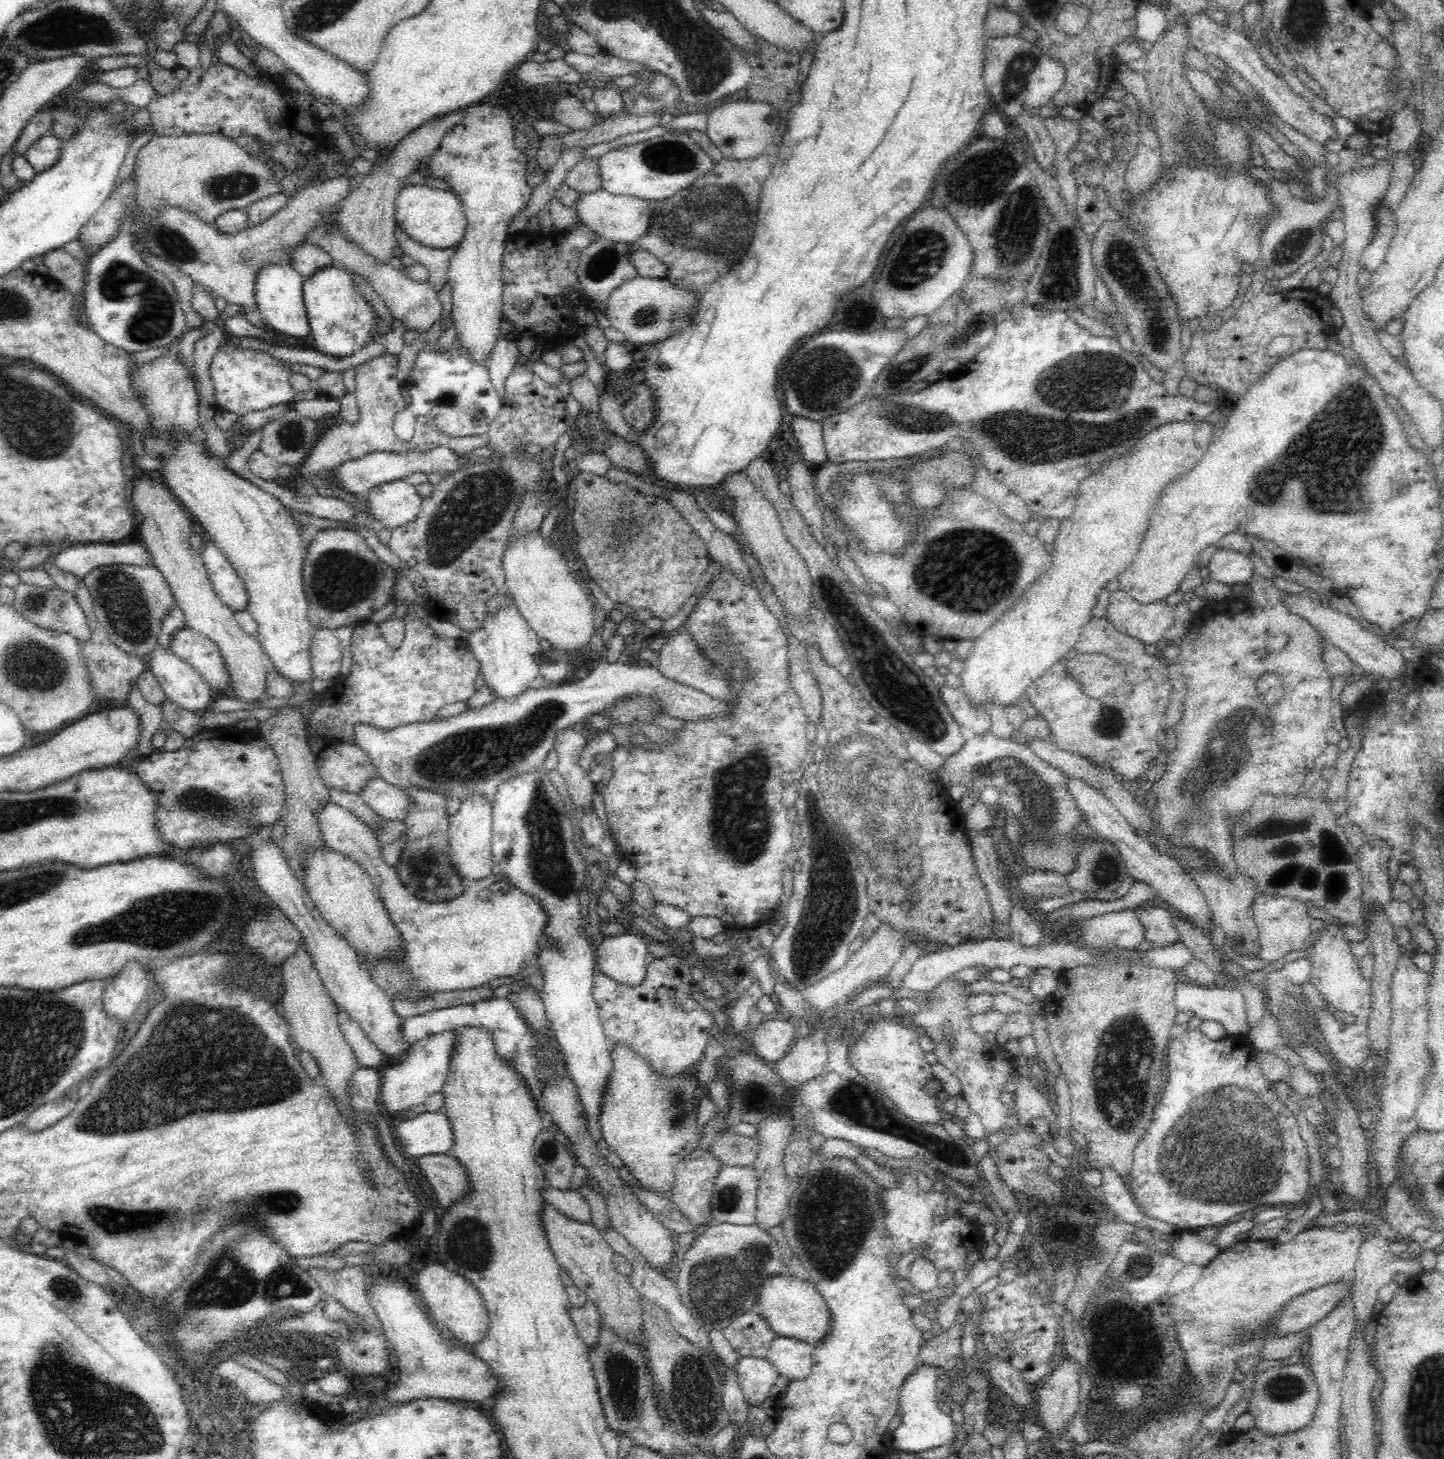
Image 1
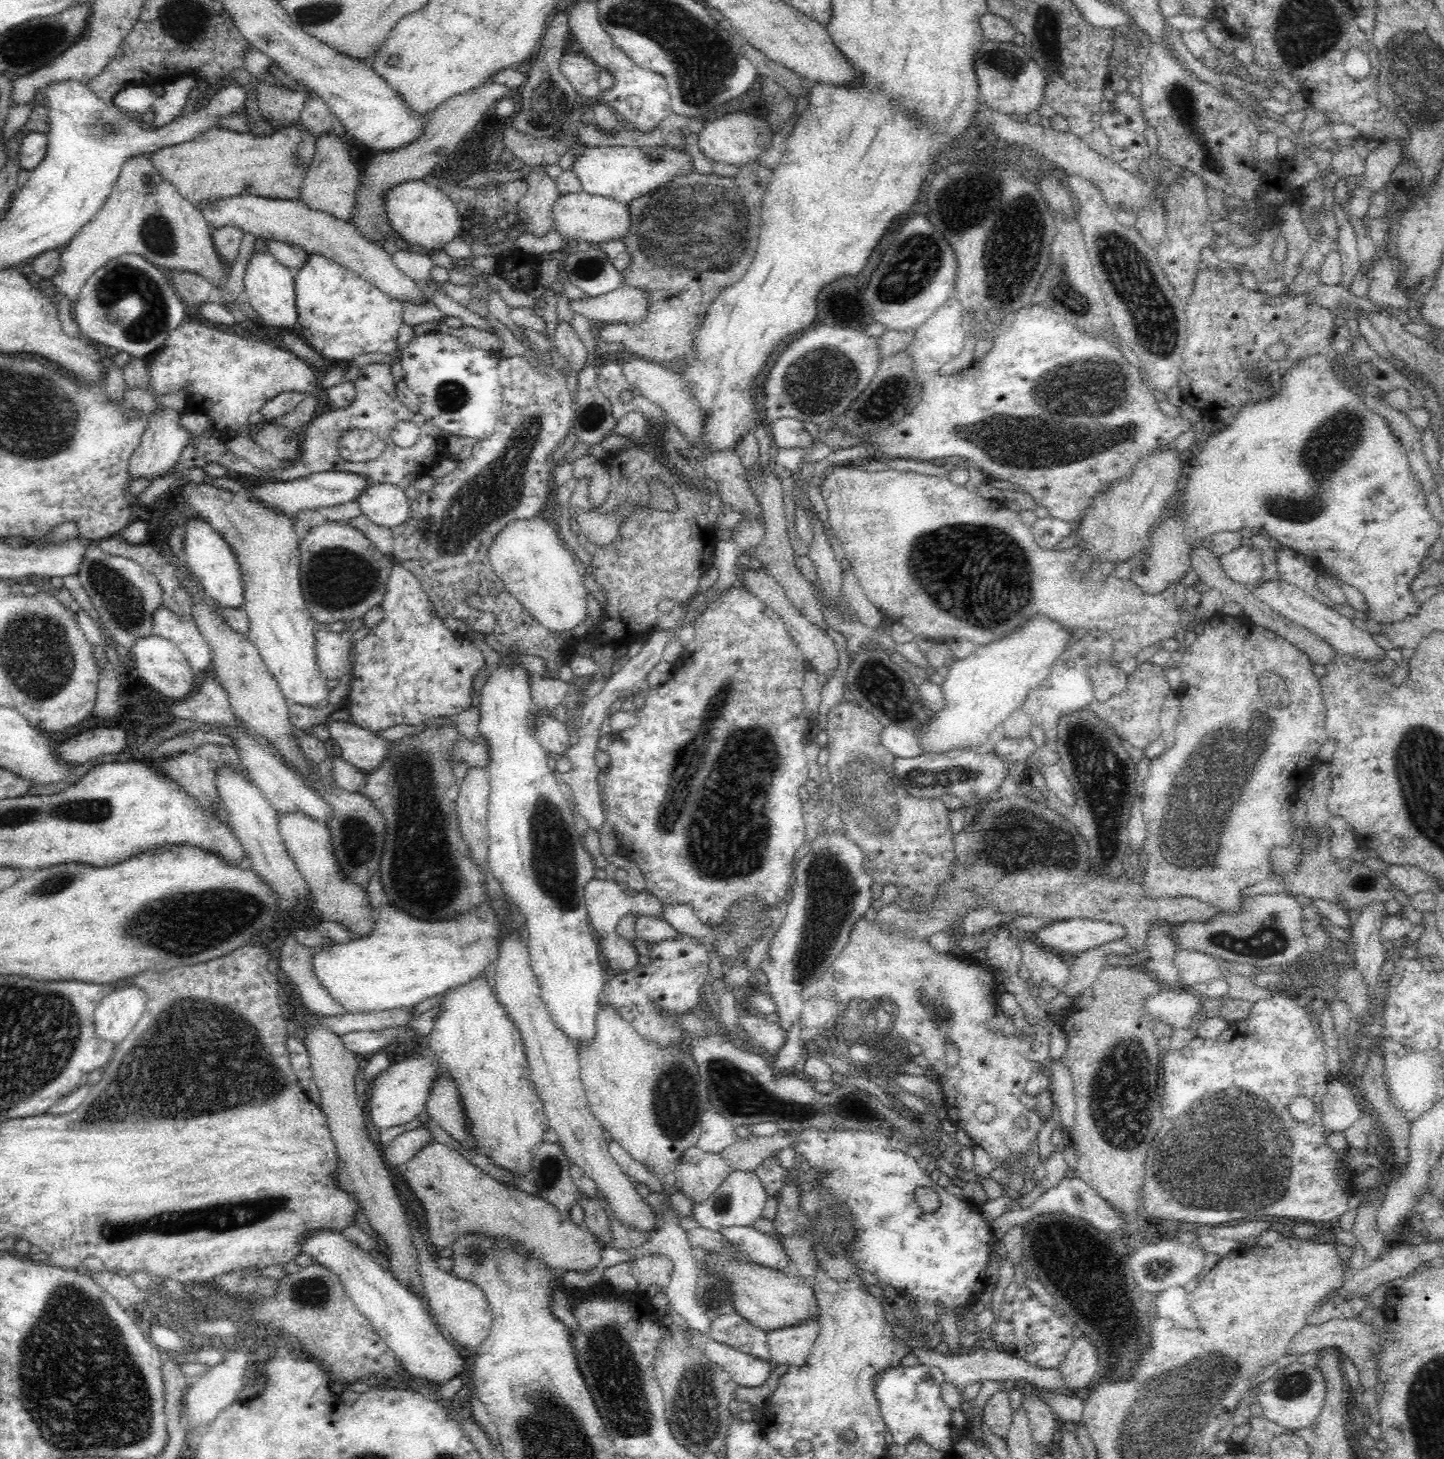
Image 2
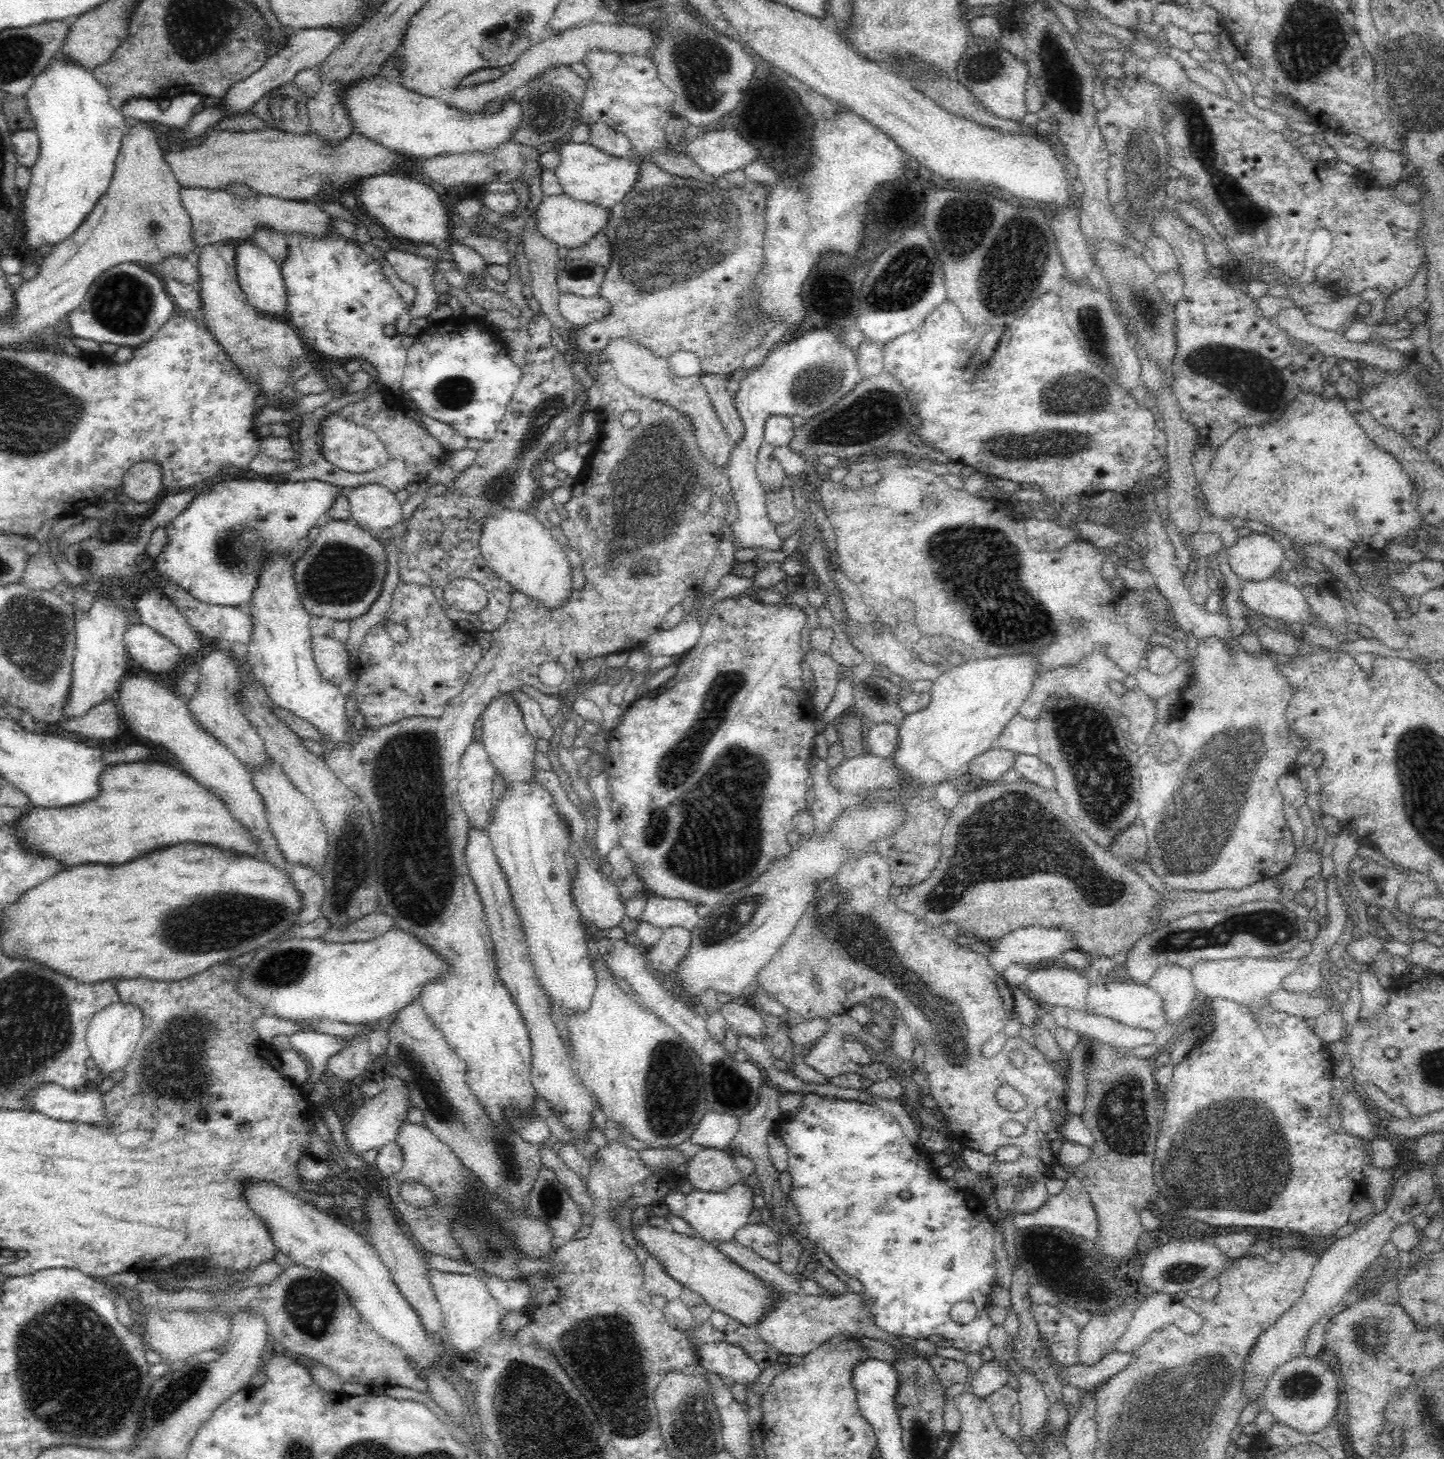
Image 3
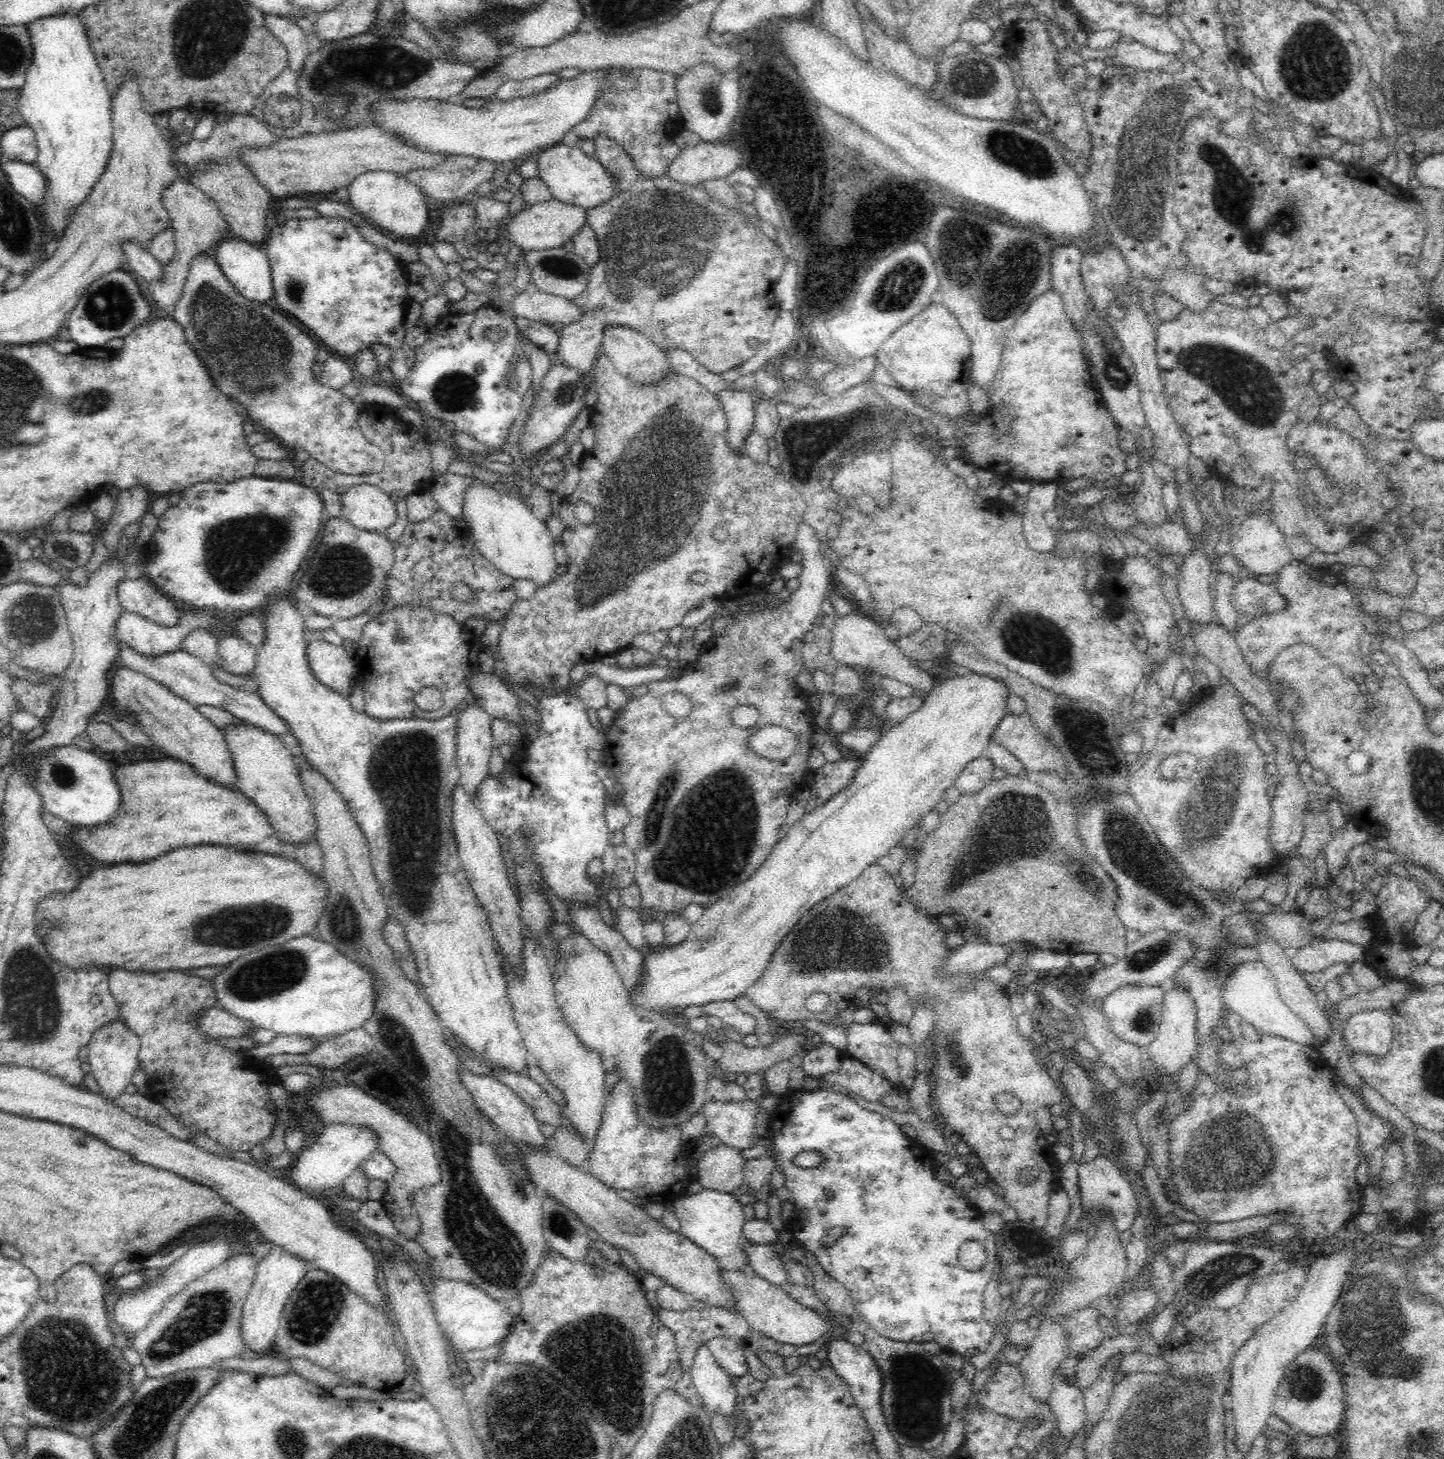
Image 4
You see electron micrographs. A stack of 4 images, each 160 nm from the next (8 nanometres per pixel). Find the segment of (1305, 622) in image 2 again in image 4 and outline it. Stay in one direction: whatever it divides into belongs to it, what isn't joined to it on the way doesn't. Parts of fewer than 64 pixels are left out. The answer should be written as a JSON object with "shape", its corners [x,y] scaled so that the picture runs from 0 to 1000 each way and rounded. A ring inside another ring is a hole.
{"shape":[[[860,396],[852,406],[852,411],[859,422],[872,423],[875,420],[889,418],[891,411],[883,404],[883,402],[874,400],[871,398]]]}

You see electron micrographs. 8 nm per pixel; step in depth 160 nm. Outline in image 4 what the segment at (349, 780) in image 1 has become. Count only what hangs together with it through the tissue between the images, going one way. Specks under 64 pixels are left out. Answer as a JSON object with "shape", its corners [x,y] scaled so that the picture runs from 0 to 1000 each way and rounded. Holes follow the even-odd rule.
{"shape":[[[283,415],[269,418],[256,424],[253,428],[247,441],[248,444],[244,452],[247,456],[247,465],[251,466],[253,489],[264,493],[283,493],[284,491],[302,493],[313,489],[325,477],[322,465],[325,461],[330,459],[331,444],[335,443],[334,441],[331,441],[331,439],[325,439],[325,435],[320,430],[320,427],[312,422],[299,421],[296,416],[285,417]],[[274,435],[280,437],[280,439],[276,439]],[[295,471],[301,471],[306,474],[307,485],[298,489],[289,489],[286,480],[287,476]]]}

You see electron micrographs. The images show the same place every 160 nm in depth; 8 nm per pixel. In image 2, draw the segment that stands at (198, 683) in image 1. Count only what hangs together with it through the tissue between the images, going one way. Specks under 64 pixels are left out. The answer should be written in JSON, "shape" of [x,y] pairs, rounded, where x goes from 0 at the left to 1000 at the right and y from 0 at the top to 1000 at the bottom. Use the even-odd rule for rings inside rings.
{"shape":[[[105,435],[95,438],[91,446],[95,458],[95,463],[105,474],[110,475],[111,478],[127,478],[129,476],[136,473],[134,458],[130,455],[127,448],[125,447],[118,439]]]}

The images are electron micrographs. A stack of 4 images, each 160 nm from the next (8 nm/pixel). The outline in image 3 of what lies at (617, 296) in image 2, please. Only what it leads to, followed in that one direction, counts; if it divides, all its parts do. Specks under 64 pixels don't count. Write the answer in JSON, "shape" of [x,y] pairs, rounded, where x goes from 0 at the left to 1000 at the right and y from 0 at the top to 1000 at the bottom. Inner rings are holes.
{"shape":[[[395,201],[388,202],[386,206],[386,215],[391,217],[392,221],[402,225],[411,219],[416,219],[418,215],[422,214],[422,208],[411,202],[409,204],[399,203]]]}

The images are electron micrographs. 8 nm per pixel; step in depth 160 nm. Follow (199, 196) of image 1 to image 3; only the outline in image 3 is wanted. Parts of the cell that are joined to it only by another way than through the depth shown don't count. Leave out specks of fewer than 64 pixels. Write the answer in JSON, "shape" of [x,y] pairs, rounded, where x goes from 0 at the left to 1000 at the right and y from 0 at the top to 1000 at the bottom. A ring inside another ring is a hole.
{"shape":[[[184,88],[179,90],[148,90],[125,104],[115,104],[114,110],[125,129],[152,130],[158,126],[170,126],[180,134],[208,138],[231,127],[273,118],[277,104],[244,90],[240,96],[224,97],[219,91],[201,91]]]}

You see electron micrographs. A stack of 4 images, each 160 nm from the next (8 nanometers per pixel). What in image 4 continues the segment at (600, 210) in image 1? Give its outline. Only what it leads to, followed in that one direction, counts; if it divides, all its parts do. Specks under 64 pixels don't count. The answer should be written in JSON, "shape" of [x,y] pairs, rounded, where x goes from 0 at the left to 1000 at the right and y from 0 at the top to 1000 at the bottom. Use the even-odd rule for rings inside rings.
{"shape":[[[382,136],[362,141],[362,143],[356,148],[345,149],[343,154],[346,156],[348,164],[360,169],[361,172],[378,171],[389,169],[403,156],[403,154],[406,154],[406,143]]]}

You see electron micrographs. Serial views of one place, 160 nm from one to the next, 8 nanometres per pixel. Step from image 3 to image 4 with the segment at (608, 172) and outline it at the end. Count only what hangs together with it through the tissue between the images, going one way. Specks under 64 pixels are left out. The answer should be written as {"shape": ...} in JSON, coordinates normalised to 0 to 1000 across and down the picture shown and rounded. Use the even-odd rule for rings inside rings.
{"shape":[[[389,97],[385,98],[374,103],[370,108],[373,111],[371,121],[380,127],[381,134],[385,137],[407,143],[425,135],[425,121],[412,108],[406,107],[400,100],[395,101]]]}

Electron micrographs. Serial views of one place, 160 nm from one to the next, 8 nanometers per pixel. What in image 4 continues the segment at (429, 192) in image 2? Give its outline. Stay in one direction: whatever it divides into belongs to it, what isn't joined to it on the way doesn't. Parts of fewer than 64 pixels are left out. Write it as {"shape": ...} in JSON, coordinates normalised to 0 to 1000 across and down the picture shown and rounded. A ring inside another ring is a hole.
{"shape":[[[257,117],[247,121],[240,127],[241,139],[255,152],[272,162],[289,162],[296,154],[295,134],[280,121],[273,118]]]}

